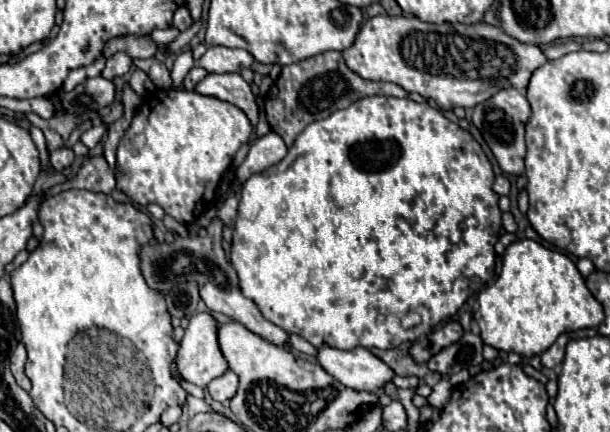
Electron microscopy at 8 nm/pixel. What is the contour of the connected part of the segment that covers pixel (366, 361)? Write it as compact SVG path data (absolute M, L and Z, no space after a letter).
M323 344L317 348L315 360L335 380L353 390L377 392L379 386L393 378L393 370L383 360L379 360L367 348L361 346L353 350L339 350L329 348L329 344Z

